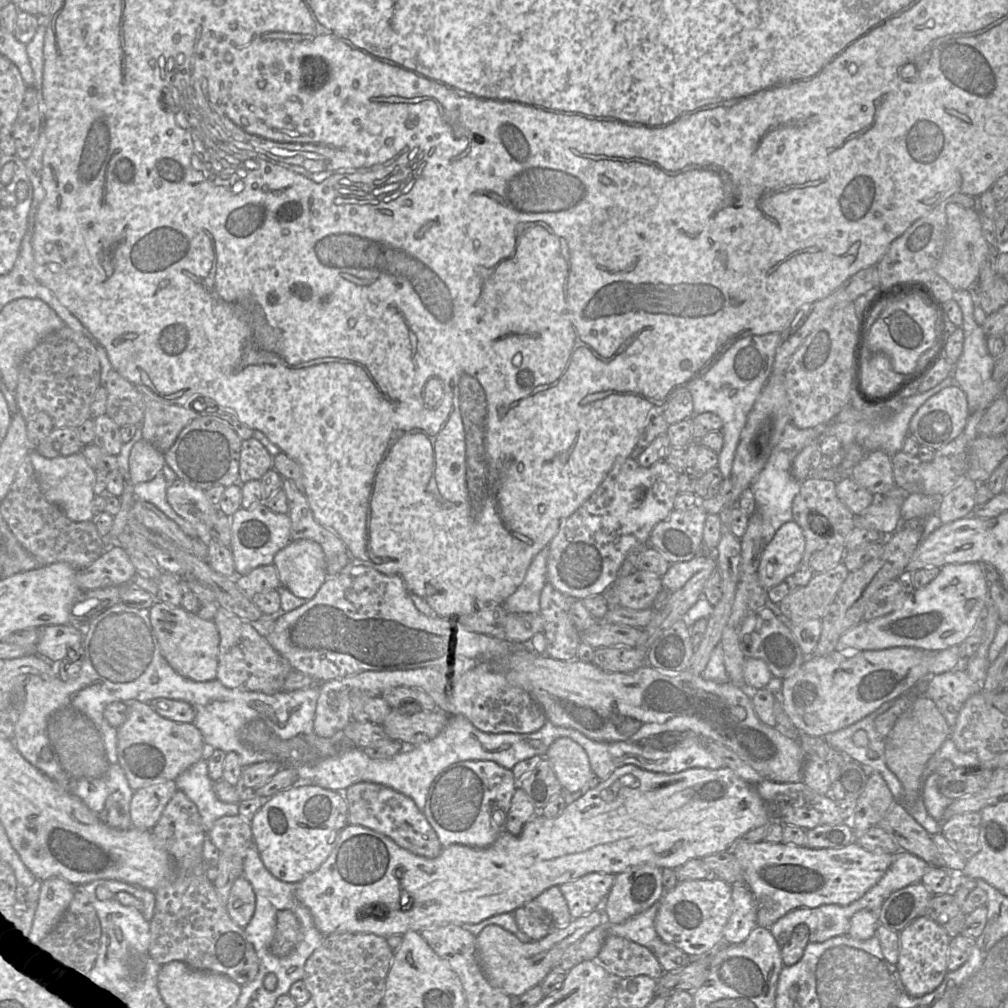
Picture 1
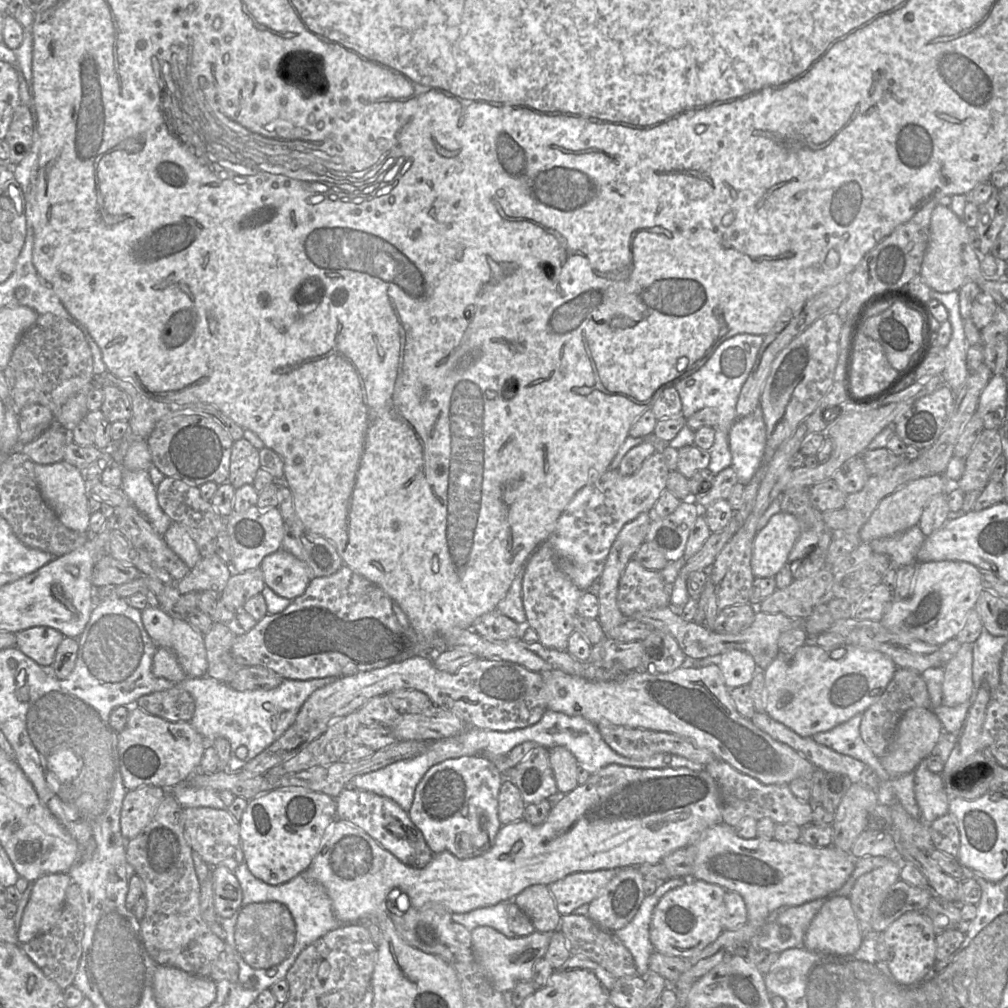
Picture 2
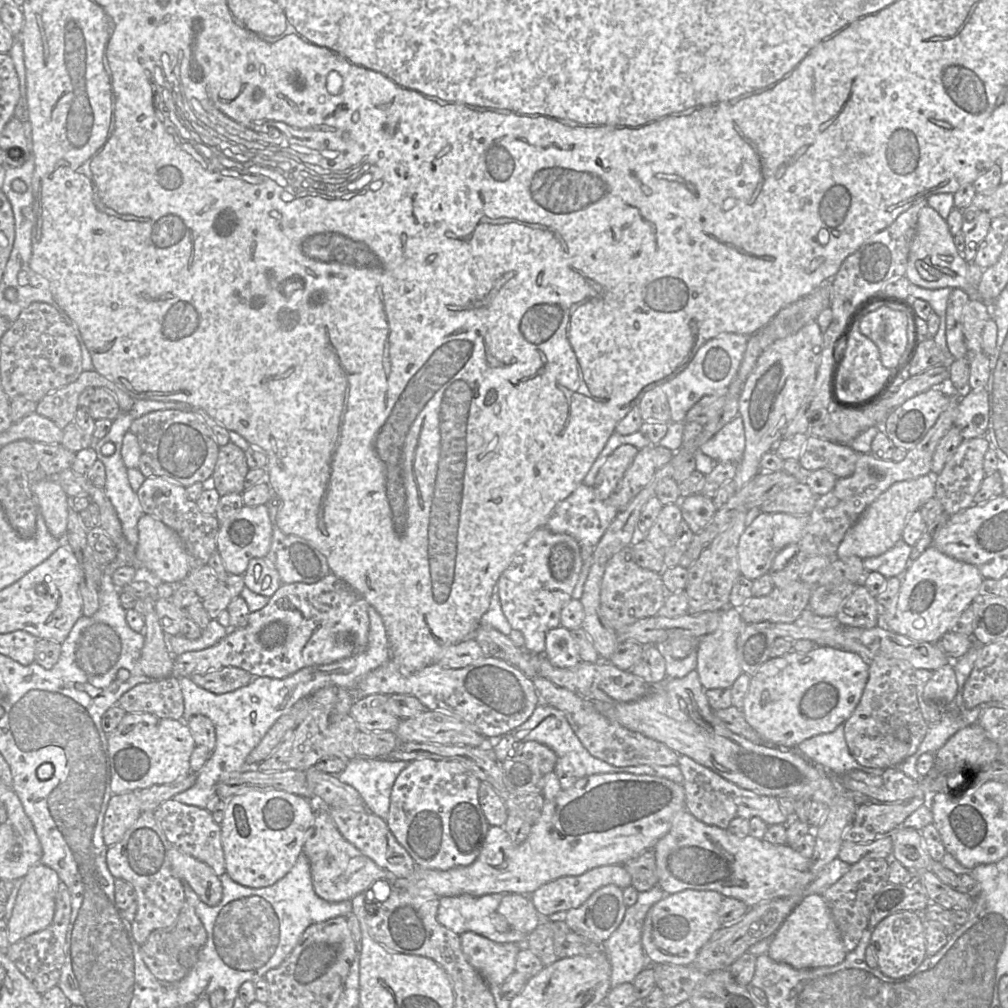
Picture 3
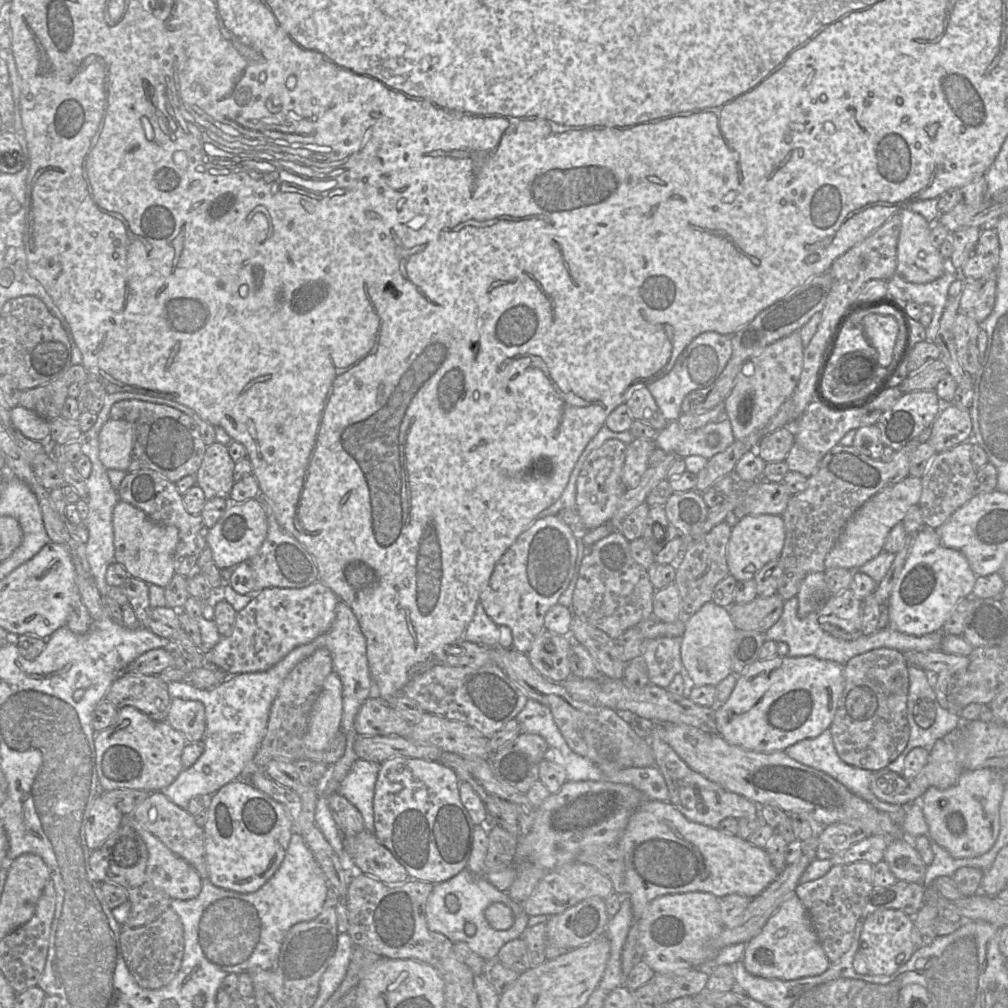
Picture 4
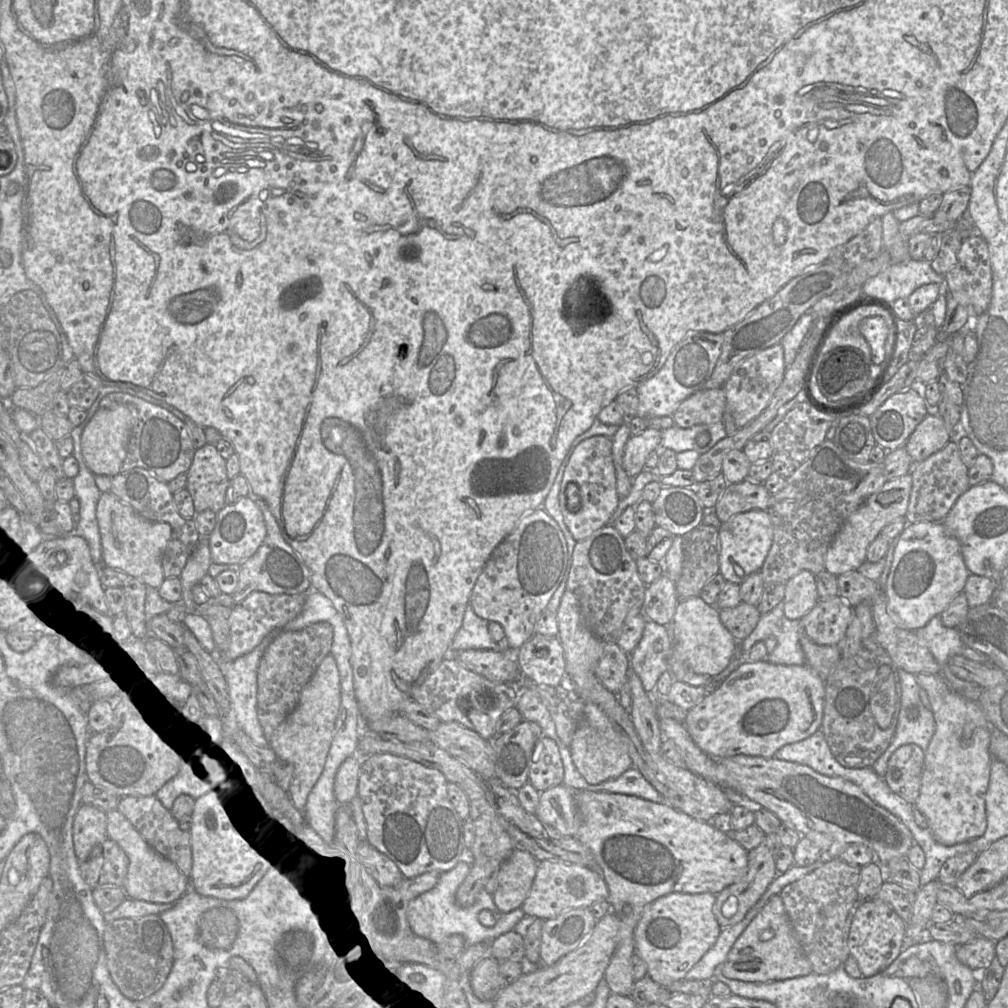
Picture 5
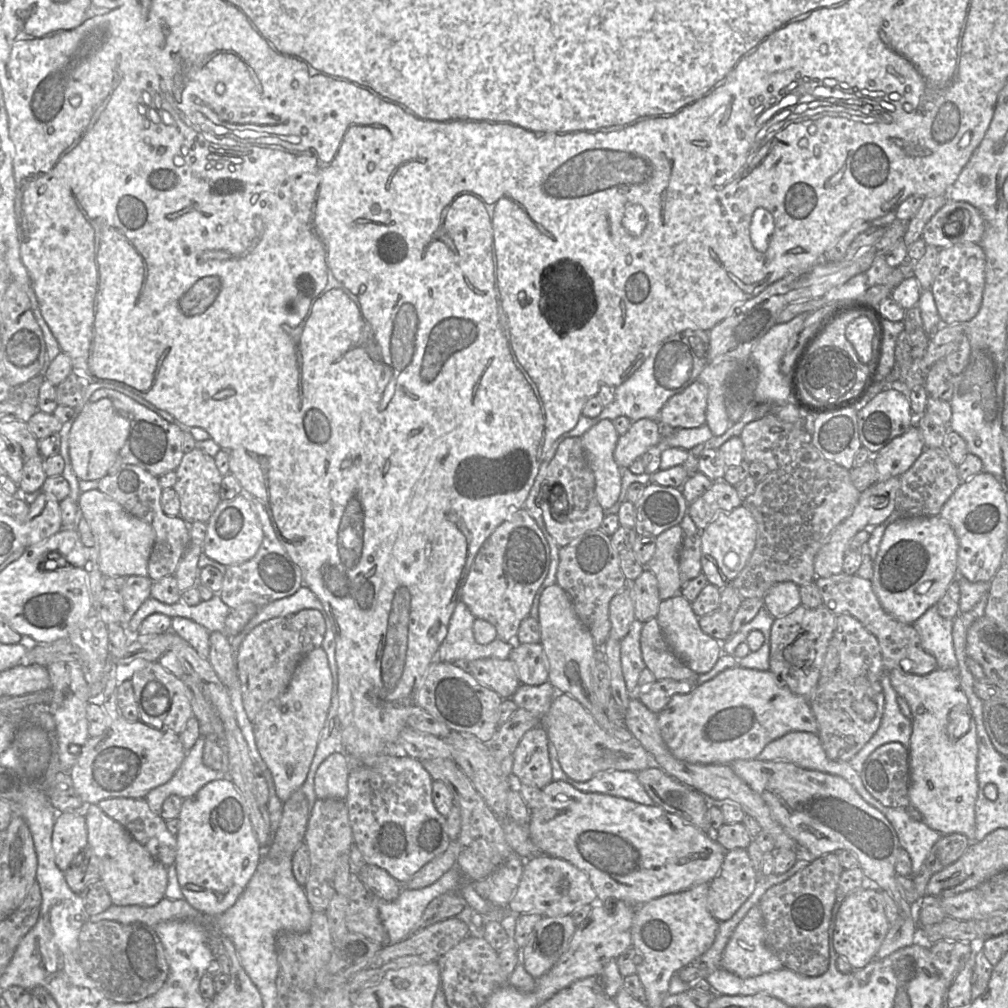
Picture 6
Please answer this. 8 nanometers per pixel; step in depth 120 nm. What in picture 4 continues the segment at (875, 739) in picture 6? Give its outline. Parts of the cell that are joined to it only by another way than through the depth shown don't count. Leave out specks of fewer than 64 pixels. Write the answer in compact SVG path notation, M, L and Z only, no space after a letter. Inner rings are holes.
M910 665L909 673L909 690L907 700L907 718L909 724L909 741L907 747L897 759L891 762L887 768L898 774L901 774L904 768L904 760L906 755L915 747L922 747L930 751L936 741L943 738L945 735L954 731L962 722L963 719L959 712L951 712L947 708L938 705L935 692L928 682L928 676L924 669L919 666Z

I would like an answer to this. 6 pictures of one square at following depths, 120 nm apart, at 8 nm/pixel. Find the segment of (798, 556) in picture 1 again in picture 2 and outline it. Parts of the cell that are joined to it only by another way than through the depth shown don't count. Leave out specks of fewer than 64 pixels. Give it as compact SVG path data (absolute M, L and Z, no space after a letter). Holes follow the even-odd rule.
M779 512L755 534L751 569L757 578L774 578L787 564L787 559L802 532L799 520L789 513Z

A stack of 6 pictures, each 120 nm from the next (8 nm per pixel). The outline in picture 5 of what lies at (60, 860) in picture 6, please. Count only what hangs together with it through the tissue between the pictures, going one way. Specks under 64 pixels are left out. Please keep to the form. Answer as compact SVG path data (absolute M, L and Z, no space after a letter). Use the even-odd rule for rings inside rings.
M82 805L73 821L73 844L78 862L84 862L94 846L107 838L107 813L90 805Z

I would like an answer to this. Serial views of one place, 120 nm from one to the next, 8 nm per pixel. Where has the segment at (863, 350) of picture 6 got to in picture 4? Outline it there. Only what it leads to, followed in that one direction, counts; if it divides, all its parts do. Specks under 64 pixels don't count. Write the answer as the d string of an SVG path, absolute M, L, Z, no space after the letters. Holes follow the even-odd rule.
M889 306L873 308L870 315L865 315L861 330L869 338L878 353L880 366L889 368L896 358L894 348L900 330L900 313Z

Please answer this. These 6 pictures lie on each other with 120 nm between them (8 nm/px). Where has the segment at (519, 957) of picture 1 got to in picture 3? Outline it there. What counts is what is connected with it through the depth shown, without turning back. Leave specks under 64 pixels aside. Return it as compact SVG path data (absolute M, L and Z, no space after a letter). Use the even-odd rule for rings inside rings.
M468 931L460 935L461 949L468 963L488 984L501 985L515 972L516 957L523 944L496 943Z

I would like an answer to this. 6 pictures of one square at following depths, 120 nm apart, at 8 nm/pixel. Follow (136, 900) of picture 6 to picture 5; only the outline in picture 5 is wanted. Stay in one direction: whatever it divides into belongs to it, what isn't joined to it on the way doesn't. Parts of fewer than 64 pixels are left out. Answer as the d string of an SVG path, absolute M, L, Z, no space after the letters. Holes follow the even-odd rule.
M117 810L106 813L107 836L122 848L129 859L123 886L127 898L155 904L174 904L191 889L189 879L172 862L159 855L124 815Z

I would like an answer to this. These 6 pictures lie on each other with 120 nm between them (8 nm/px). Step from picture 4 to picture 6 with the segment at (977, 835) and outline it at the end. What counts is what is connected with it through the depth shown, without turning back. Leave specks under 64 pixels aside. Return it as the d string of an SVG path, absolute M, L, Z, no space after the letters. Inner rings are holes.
M937 668L927 675L904 673L886 669L890 684L908 704L911 711L912 734L909 750L909 799L923 816L924 823L940 834L959 833L974 840L976 833L975 804L978 795L977 763L978 743L975 720L971 714L968 698L961 686L958 673L954 670ZM956 705L963 705L970 716L970 727L962 737L951 740L948 733L949 712Z

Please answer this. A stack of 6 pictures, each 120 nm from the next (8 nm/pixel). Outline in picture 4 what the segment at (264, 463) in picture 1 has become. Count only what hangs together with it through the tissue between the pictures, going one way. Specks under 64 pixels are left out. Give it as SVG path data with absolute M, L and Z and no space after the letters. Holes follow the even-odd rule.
M215 442L206 448L202 463L195 476L196 484L203 490L207 500L211 498L230 499L230 492L234 484L234 466L235 462L229 455L226 445Z

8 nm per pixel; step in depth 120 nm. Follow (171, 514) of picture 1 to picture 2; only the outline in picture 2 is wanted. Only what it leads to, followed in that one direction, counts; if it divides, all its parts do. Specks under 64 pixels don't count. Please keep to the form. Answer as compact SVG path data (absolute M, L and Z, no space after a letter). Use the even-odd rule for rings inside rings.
M122 468L121 489L132 505L150 522L152 527L163 535L171 520L161 509L156 496L156 487L147 470L131 471Z

